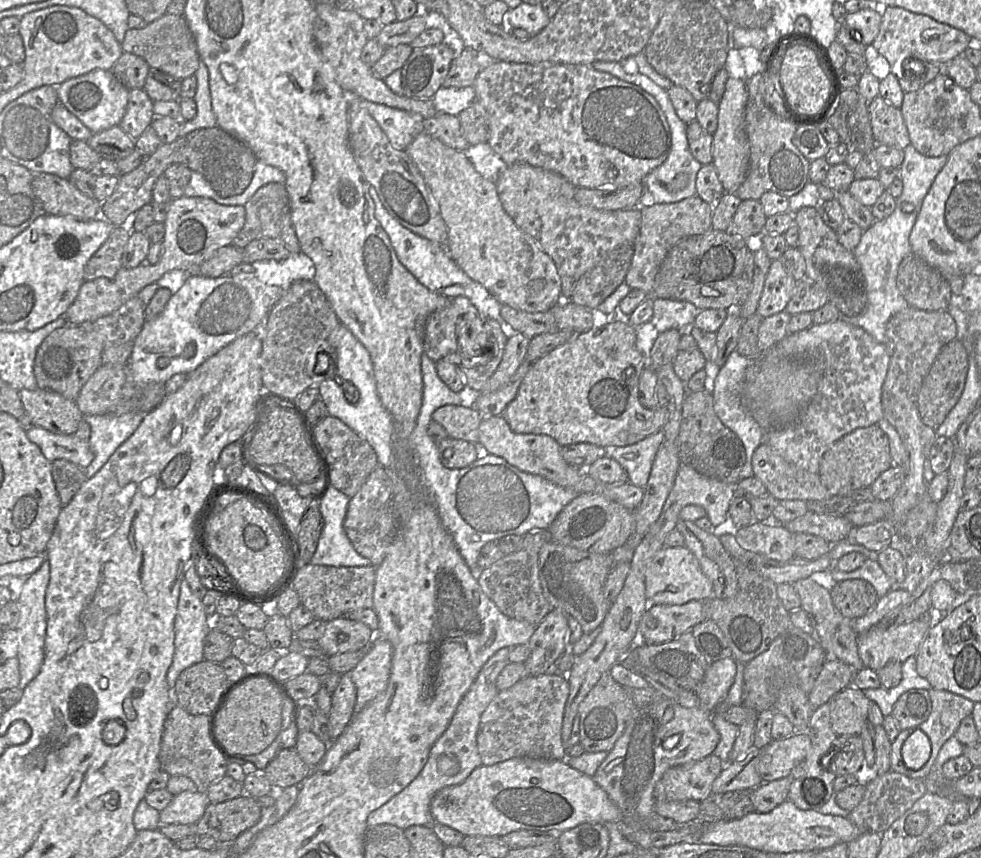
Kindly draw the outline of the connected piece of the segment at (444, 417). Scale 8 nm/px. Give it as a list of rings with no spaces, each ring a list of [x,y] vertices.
[[[444,405],[436,409],[432,419],[441,424],[449,437],[479,443],[479,426],[484,417],[470,405]]]

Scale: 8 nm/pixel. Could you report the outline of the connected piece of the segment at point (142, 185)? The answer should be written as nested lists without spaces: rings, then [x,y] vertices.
[[[220,127],[202,128],[179,137],[176,141],[161,145],[135,170],[119,175],[119,181],[109,198],[101,203],[101,215],[114,226],[120,227],[129,216],[153,201],[154,184],[172,164],[184,164],[191,171],[200,173],[211,185],[226,184],[229,189],[248,187],[255,170],[257,157],[253,151]]]

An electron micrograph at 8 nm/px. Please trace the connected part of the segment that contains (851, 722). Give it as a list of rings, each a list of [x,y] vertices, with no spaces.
[[[849,686],[829,702],[831,727],[837,736],[858,736],[868,721],[870,699],[864,692]]]

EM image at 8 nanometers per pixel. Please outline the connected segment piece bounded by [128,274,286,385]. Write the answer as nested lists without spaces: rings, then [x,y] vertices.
[[[229,274],[189,276],[184,285],[172,294],[163,312],[147,319],[134,341],[128,362],[131,381],[137,385],[166,383],[177,373],[192,372],[238,337],[261,328],[285,291],[257,277],[239,279]]]

